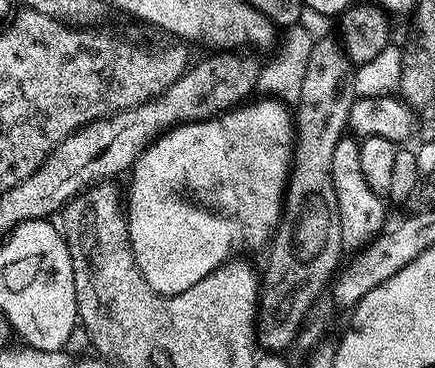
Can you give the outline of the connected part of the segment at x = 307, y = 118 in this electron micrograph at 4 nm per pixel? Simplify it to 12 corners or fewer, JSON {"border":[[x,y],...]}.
{"border":[[313,41],[255,341],[284,352],[341,265],[332,161],[353,70]]}

